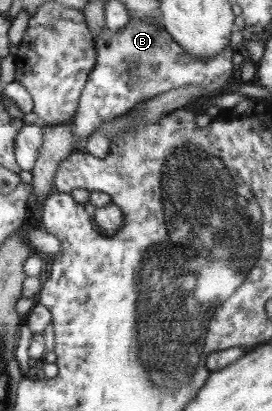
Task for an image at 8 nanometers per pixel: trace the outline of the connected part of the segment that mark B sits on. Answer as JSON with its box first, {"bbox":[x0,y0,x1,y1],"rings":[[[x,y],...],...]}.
{"bbox":[70,18,233,152],"rings":[[[130,18],[118,33],[105,27],[93,40],[95,64],[79,95],[70,125],[76,143],[73,152],[84,152],[83,146],[91,133],[116,116],[126,114],[137,103],[184,87],[194,87],[205,94],[216,93],[232,74],[233,48],[227,47],[213,58],[196,60],[171,39],[154,18]]]}

